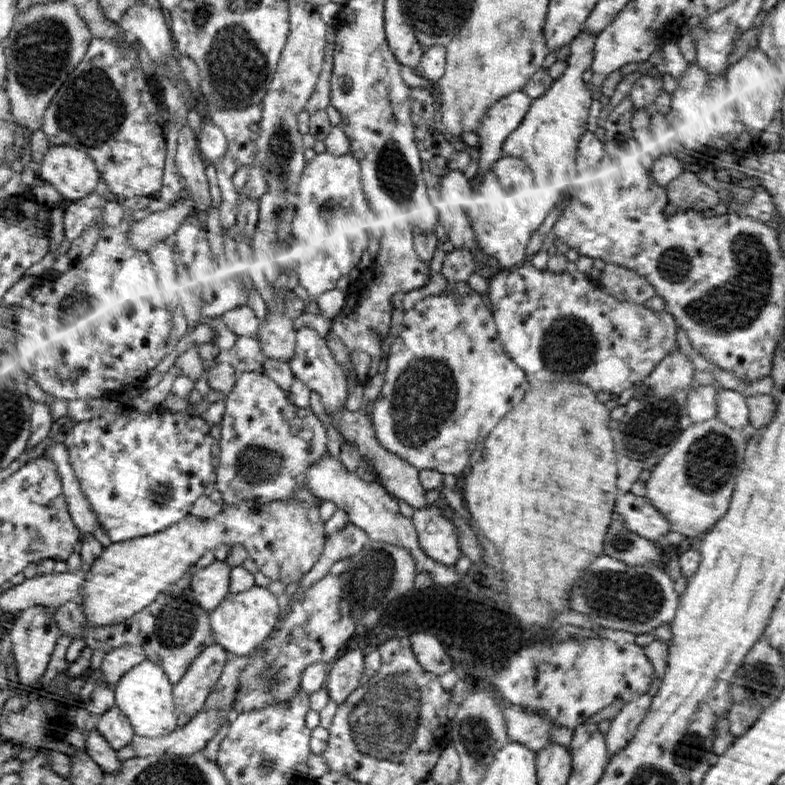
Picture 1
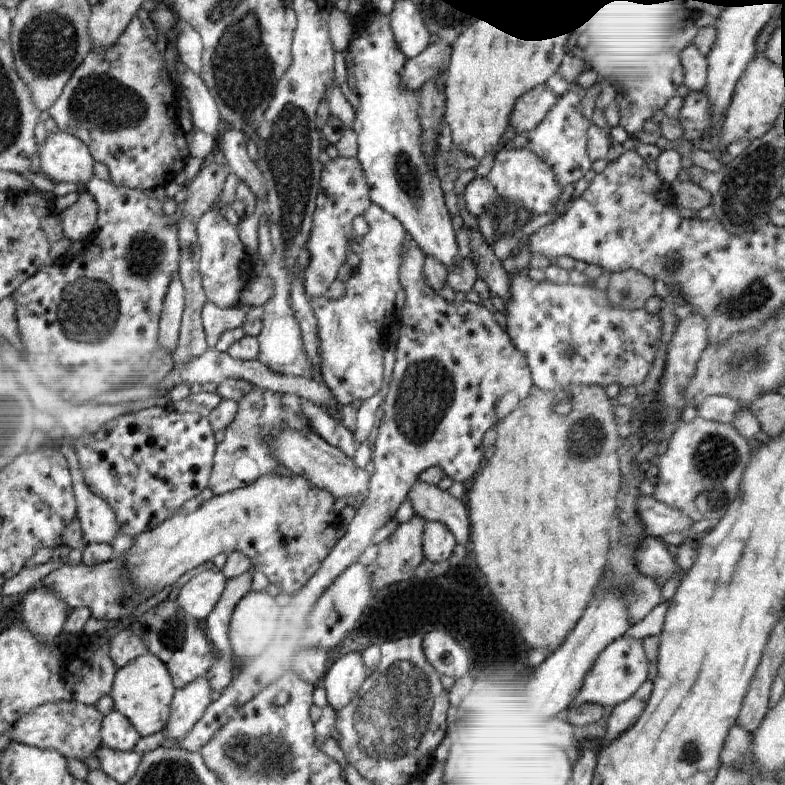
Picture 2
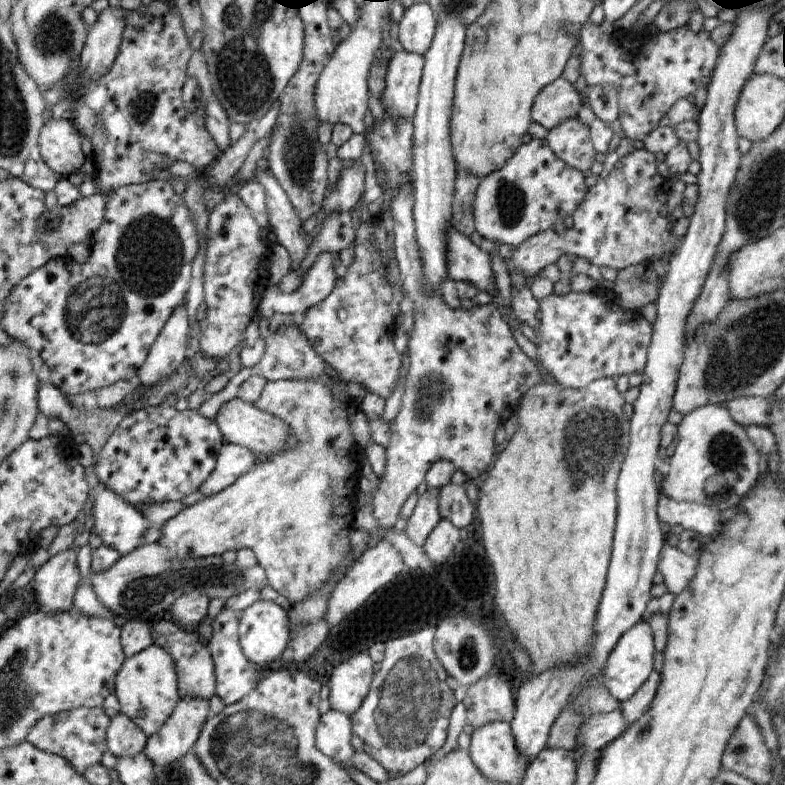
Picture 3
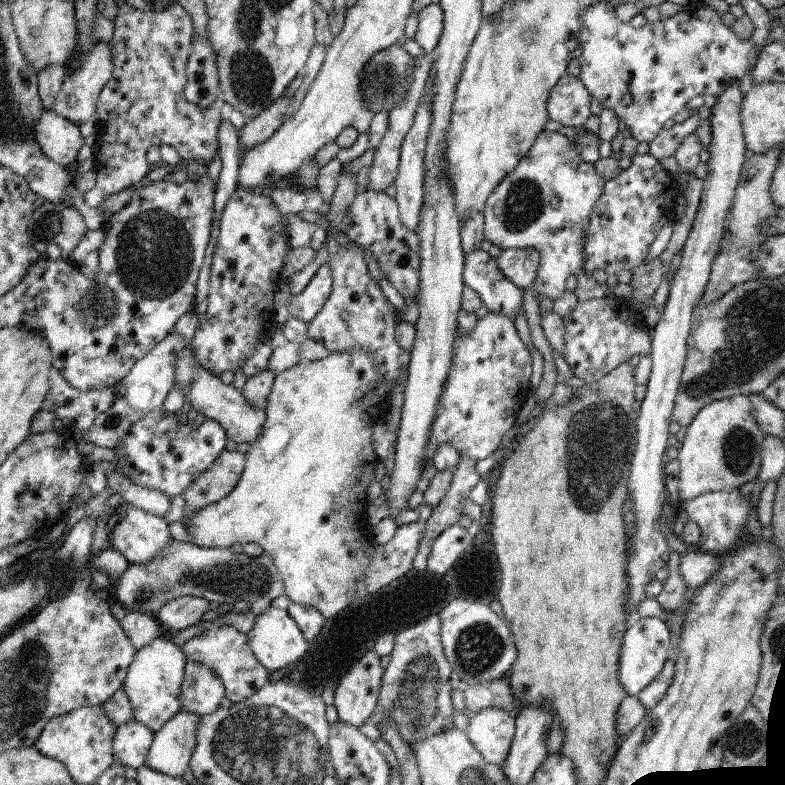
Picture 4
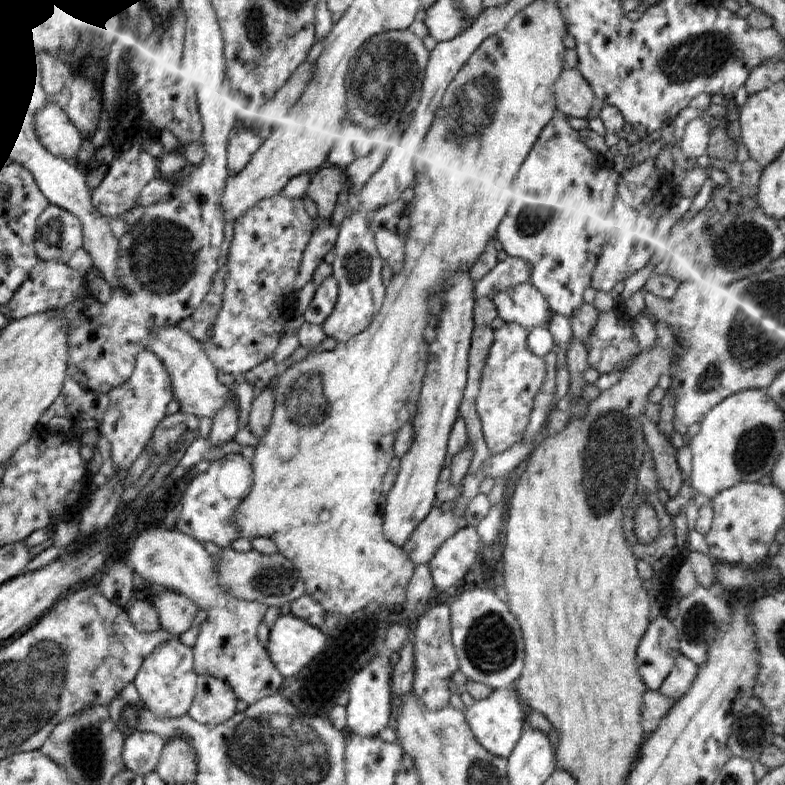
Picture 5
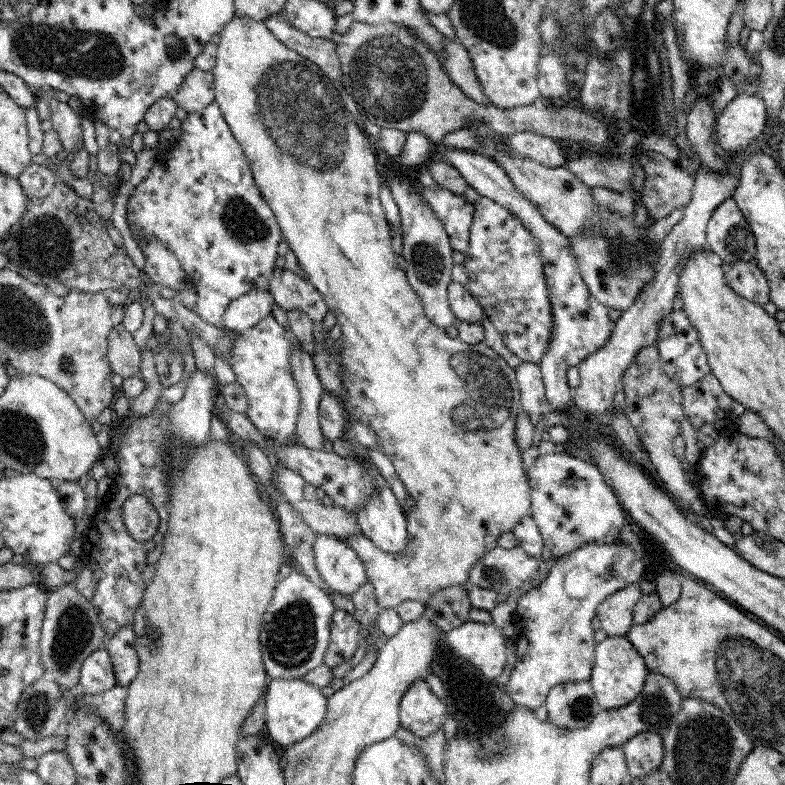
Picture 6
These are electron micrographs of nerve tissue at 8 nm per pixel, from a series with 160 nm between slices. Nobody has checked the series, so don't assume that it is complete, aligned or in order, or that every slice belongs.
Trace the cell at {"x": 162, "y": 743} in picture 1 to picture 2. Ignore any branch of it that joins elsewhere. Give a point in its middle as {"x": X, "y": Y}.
{"x": 455, "y": 374}

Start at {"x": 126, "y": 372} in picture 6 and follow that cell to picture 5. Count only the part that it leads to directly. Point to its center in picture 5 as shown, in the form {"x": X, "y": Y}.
{"x": 572, "y": 580}

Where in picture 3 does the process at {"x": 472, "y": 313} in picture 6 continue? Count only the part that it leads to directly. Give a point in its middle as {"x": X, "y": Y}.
{"x": 319, "y": 283}

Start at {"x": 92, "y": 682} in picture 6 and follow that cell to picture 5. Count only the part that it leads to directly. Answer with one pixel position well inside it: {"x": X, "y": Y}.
{"x": 676, "y": 684}

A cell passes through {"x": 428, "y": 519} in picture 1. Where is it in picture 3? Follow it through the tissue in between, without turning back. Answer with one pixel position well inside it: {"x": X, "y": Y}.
{"x": 440, "y": 547}

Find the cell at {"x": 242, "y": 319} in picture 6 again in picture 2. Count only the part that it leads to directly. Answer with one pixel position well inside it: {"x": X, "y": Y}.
{"x": 403, "y": 183}

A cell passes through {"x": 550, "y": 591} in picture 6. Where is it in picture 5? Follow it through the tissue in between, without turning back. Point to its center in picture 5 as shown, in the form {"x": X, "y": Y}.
{"x": 228, "y": 647}

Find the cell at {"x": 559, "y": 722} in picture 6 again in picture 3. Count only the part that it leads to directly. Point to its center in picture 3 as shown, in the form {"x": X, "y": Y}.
{"x": 196, "y": 672}

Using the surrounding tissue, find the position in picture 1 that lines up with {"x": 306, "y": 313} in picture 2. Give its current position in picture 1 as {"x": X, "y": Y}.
{"x": 310, "y": 311}

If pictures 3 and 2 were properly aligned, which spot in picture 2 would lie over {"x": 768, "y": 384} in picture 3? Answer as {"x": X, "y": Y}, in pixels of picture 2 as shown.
{"x": 768, "y": 384}

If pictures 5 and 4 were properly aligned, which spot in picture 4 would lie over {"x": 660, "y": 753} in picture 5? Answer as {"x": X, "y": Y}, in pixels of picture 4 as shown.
{"x": 655, "y": 751}

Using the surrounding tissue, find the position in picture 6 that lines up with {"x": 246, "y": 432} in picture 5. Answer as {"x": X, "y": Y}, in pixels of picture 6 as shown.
{"x": 543, "y": 430}

